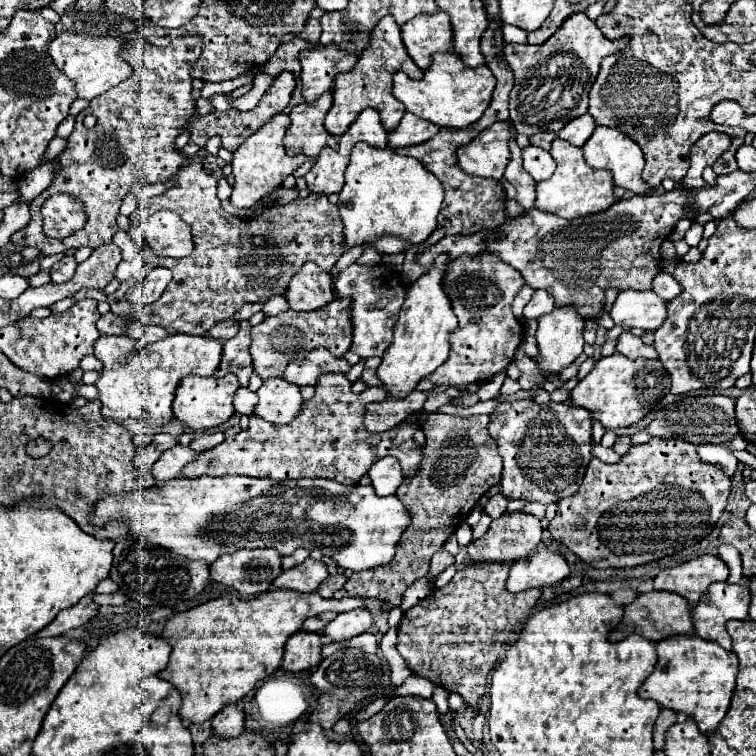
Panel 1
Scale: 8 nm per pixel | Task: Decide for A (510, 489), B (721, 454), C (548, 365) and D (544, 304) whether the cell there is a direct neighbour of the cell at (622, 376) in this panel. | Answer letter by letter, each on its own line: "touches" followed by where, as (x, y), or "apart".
A: touches (585, 409)
B: apart
C: apart
D: apart

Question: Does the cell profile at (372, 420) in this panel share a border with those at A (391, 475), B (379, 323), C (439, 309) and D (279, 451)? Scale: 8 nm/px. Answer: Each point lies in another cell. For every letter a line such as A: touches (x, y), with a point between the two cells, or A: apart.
A: apart
B: apart
C: touches (402, 397)
D: touches (378, 431)

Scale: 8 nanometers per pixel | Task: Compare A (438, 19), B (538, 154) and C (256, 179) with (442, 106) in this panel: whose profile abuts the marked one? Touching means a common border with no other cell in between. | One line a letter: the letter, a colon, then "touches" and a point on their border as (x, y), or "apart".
A: touches (433, 54)
B: apart
C: apart

